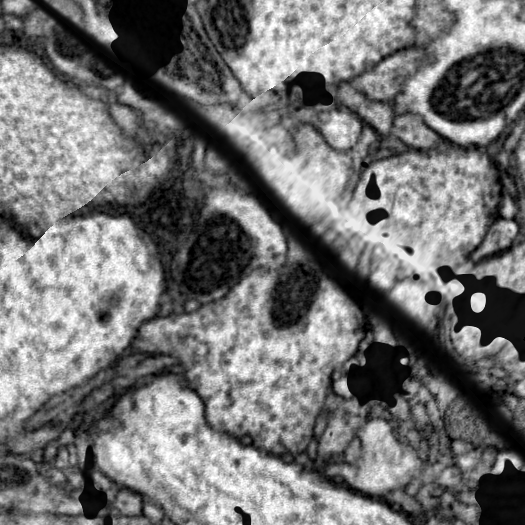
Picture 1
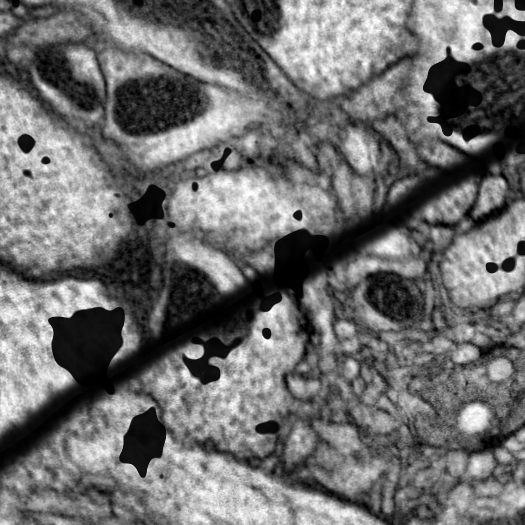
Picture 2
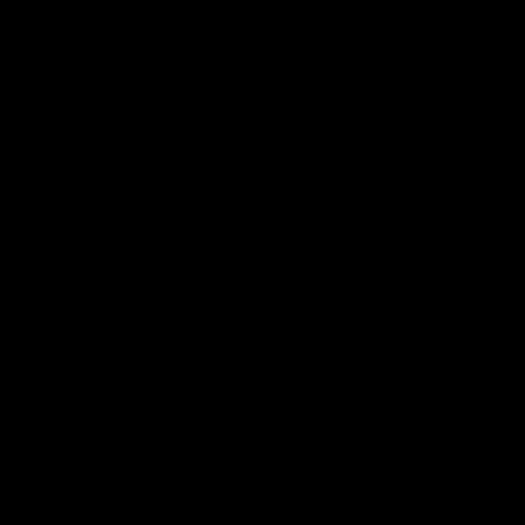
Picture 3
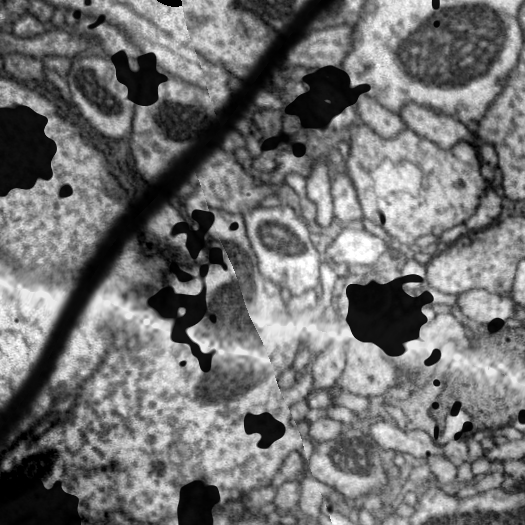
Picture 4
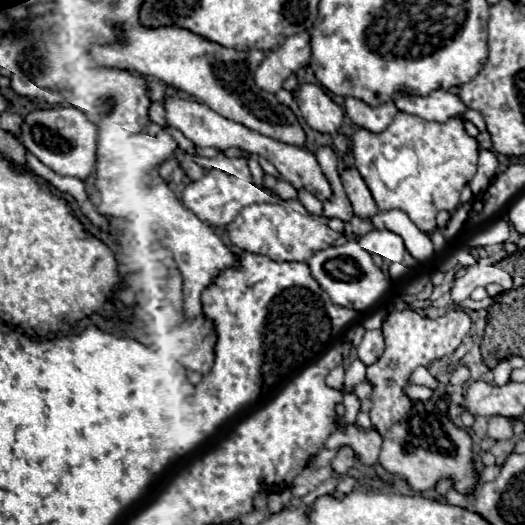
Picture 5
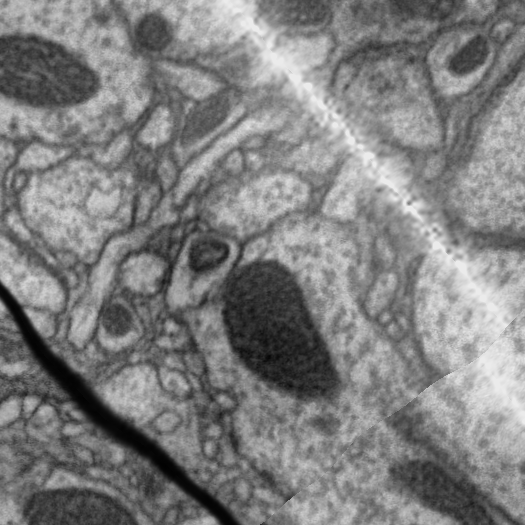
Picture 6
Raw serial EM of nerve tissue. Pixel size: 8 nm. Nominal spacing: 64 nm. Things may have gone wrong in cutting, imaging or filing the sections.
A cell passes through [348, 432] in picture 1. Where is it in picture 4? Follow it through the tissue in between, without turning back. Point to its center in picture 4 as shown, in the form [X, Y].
[288, 496]

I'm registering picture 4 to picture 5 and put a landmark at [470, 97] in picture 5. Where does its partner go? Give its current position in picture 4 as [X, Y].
[487, 135]

